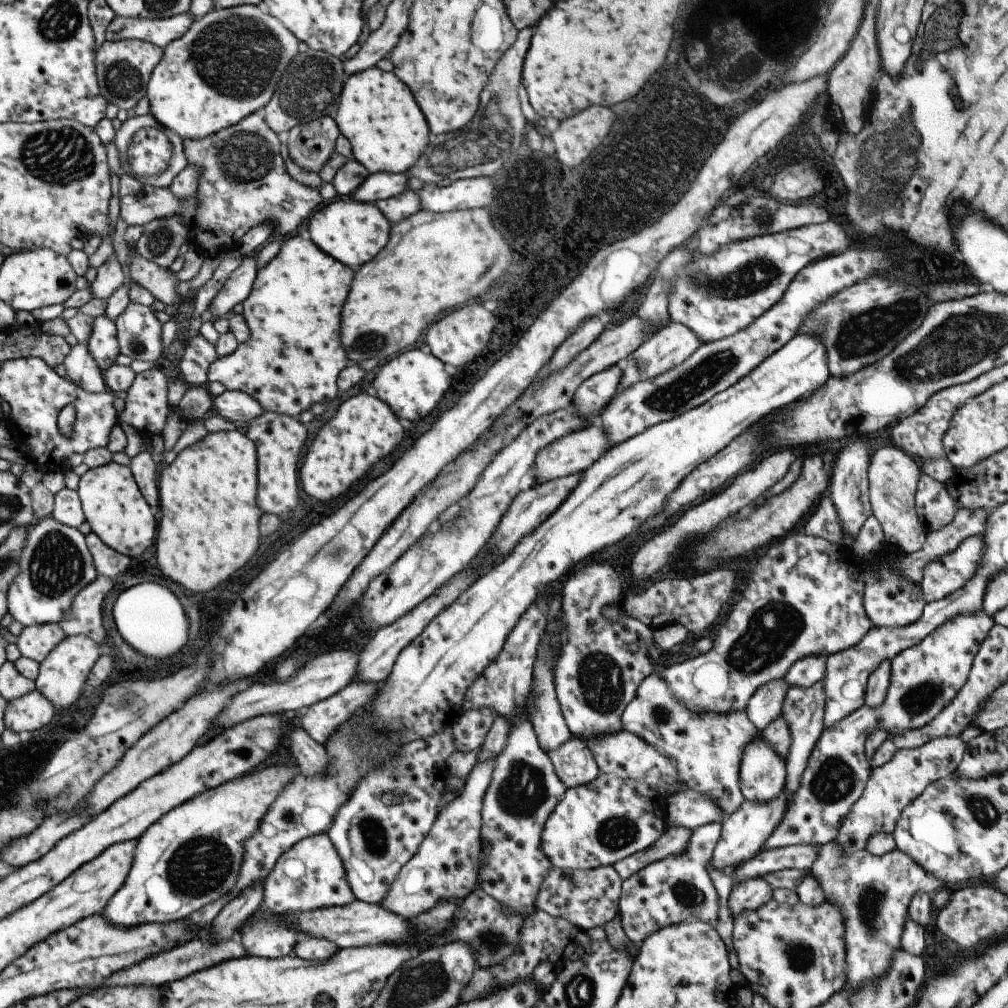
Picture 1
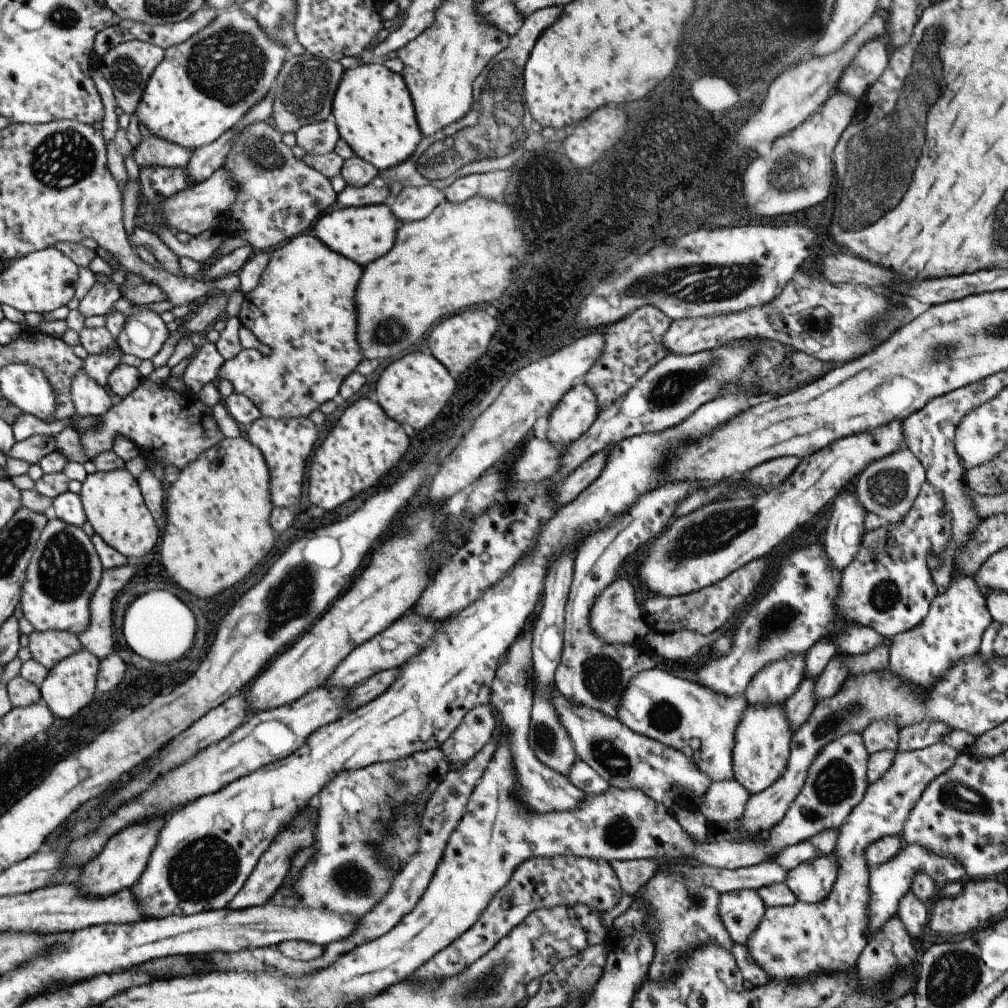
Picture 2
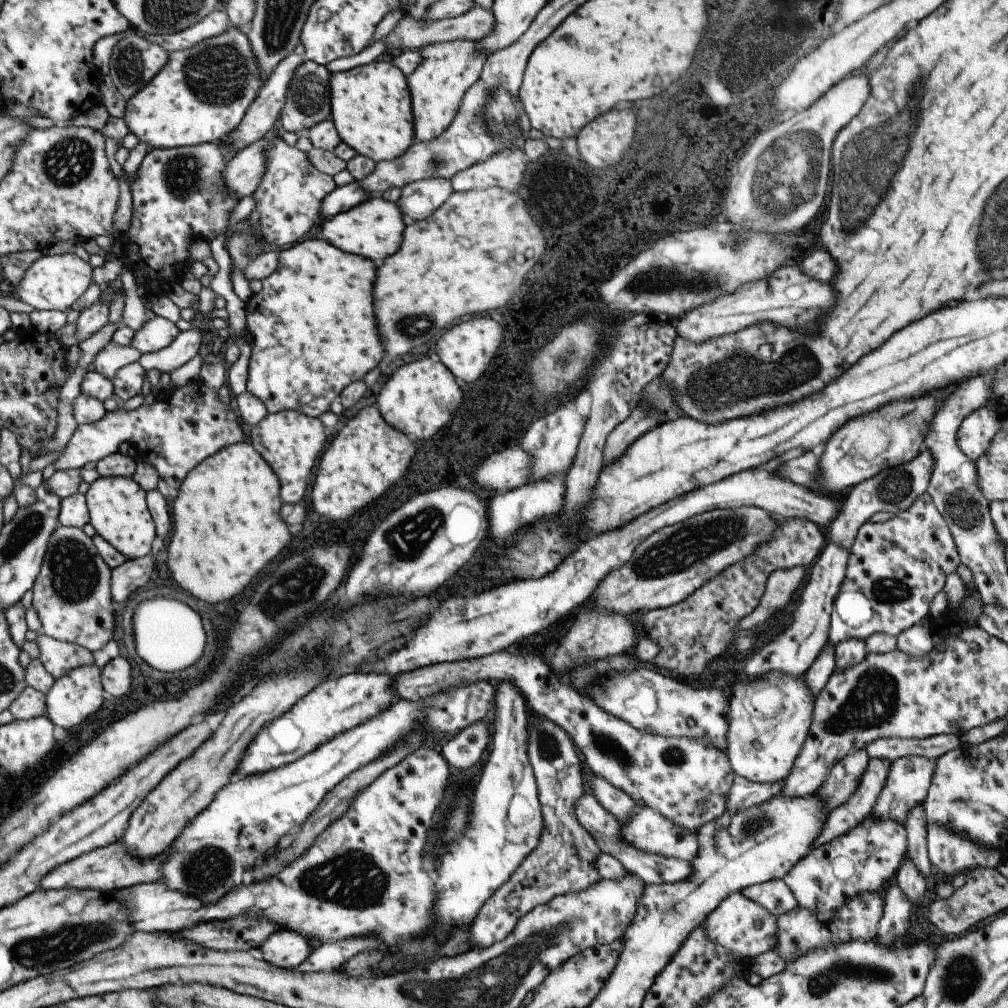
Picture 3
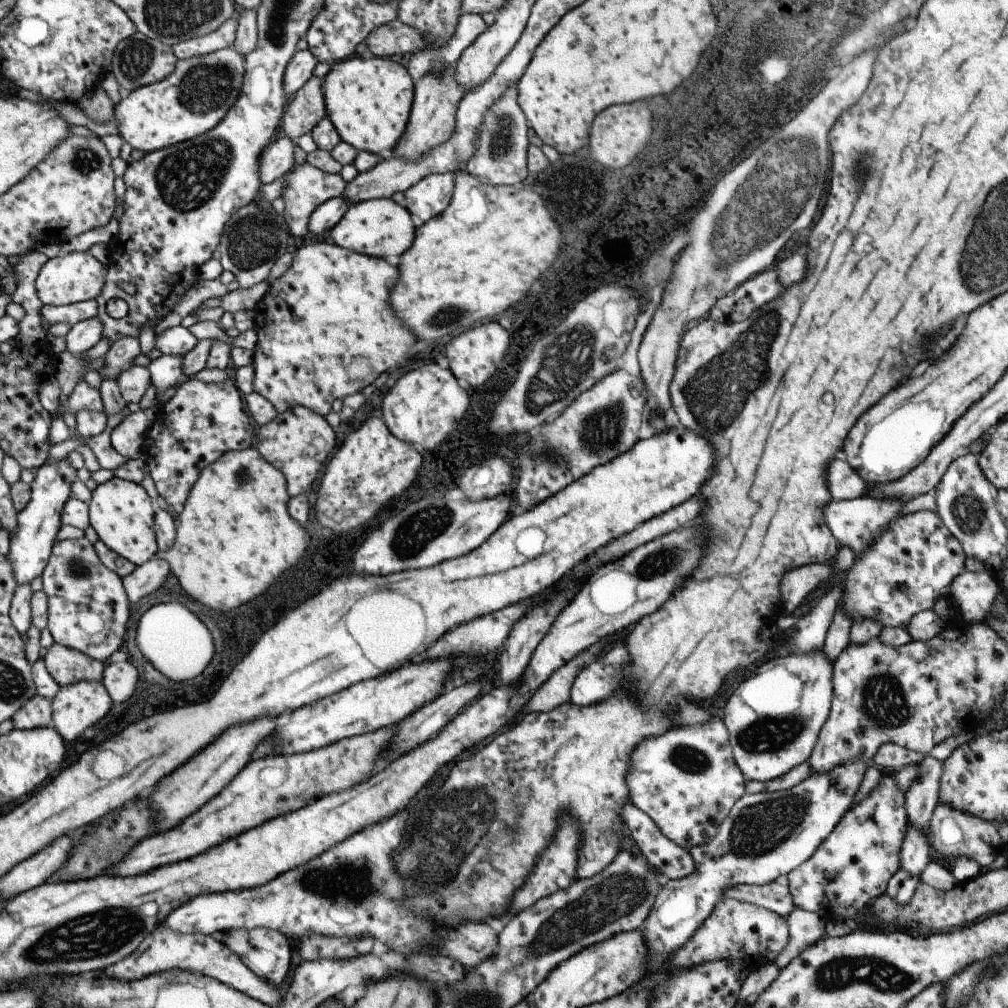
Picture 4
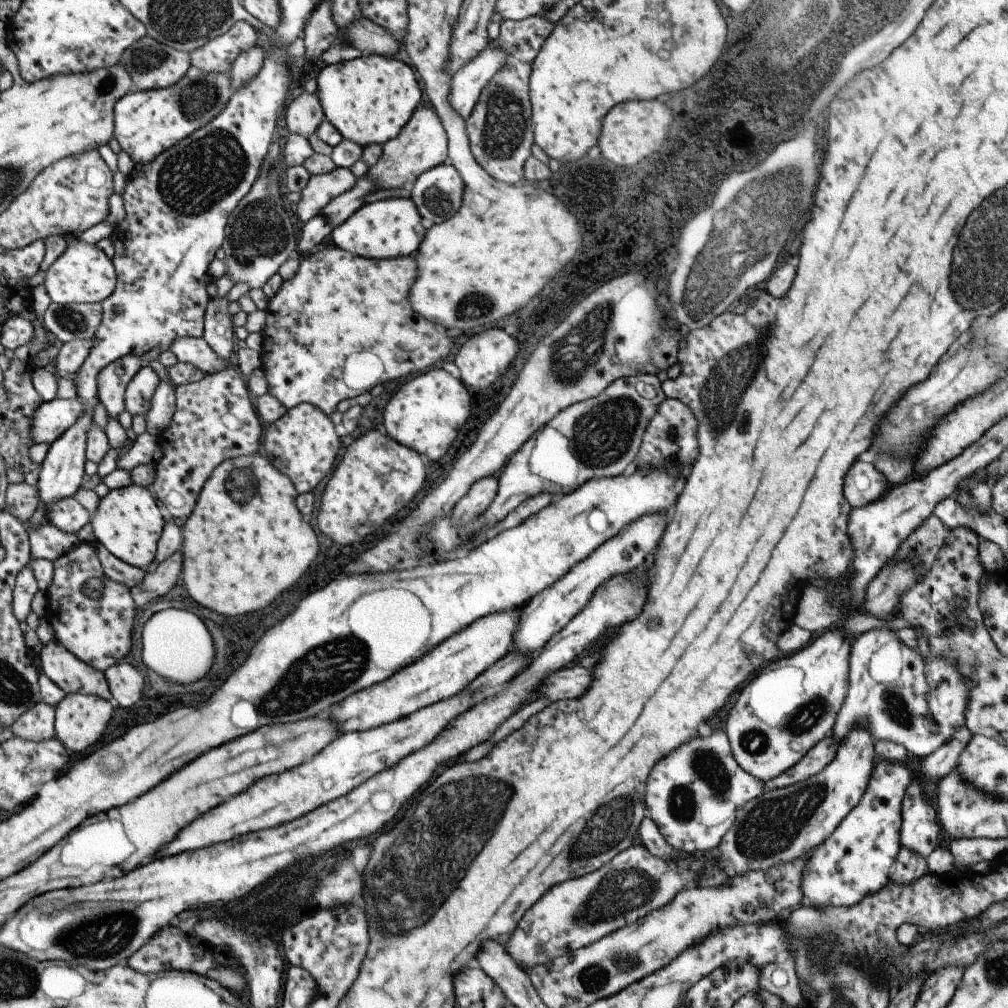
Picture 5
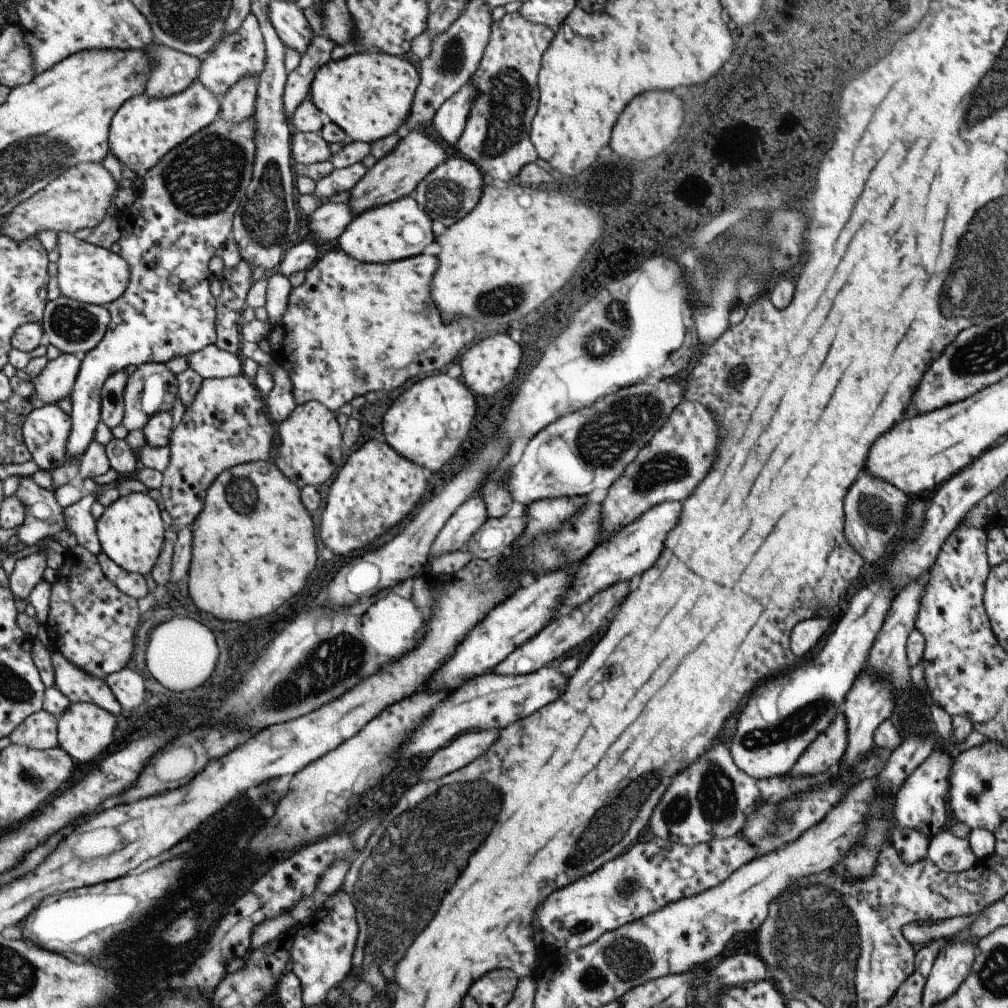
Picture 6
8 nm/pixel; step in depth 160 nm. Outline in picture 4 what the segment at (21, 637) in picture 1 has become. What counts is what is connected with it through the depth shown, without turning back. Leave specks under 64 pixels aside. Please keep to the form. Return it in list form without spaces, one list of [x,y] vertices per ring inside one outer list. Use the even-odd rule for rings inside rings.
[[[56,643],[47,648],[43,663],[47,673],[59,687],[81,680],[101,683],[105,666],[77,650]]]

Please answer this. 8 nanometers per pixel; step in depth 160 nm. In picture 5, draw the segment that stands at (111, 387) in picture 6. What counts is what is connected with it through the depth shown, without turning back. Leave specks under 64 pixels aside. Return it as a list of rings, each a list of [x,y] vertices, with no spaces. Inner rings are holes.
[[[126,355],[99,371],[96,380],[97,396],[108,418],[117,419],[124,410],[124,390],[131,377],[142,367],[140,358]]]

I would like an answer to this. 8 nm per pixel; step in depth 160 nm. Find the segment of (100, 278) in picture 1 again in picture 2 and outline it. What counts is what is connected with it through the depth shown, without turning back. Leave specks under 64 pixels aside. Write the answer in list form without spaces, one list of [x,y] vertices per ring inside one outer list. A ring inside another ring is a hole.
[[[108,276],[107,284],[96,284],[85,293],[83,298],[78,300],[76,309],[85,317],[95,315],[105,315],[114,302],[120,298],[118,286],[116,286]]]

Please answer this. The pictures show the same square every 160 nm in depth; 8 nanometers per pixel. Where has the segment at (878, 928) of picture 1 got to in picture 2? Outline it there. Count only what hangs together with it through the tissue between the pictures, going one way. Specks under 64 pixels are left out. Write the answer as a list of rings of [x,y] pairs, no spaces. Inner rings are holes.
[[[917,843],[903,844],[900,851],[887,862],[868,869],[868,934],[870,936],[888,918],[895,916],[900,898],[910,888],[910,882],[915,871],[927,873],[934,882],[961,881],[966,878],[966,872],[961,863],[949,855],[938,855]]]

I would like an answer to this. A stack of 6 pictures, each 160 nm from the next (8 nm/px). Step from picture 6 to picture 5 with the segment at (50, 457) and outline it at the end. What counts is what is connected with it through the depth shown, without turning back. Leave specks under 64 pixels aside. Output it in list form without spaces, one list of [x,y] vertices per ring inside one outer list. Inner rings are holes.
[[[77,397],[66,400],[55,398],[42,402],[33,412],[28,426],[32,444],[50,445],[83,411],[84,408]]]

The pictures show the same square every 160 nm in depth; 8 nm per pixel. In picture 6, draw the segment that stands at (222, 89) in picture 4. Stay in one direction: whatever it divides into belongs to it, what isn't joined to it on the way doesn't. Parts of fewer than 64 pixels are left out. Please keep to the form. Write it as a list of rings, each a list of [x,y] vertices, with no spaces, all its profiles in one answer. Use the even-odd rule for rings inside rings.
[[[198,80],[173,97],[156,99],[145,94],[131,97],[111,117],[107,135],[108,151],[119,164],[140,175],[153,168],[166,152],[219,118],[218,102],[219,99]]]

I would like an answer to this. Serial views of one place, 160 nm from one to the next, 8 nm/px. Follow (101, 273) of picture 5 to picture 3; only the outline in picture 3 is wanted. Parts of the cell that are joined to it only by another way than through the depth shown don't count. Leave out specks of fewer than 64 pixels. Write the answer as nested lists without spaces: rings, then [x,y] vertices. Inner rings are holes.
[[[73,253],[42,254],[27,268],[21,282],[14,287],[15,297],[36,310],[65,311],[88,289],[92,282],[91,269],[87,261]]]

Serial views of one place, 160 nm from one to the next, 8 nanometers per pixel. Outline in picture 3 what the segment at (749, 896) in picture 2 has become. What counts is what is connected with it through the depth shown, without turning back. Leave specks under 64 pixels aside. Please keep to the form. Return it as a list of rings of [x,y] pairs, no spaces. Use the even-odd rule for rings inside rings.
[[[740,891],[728,894],[719,902],[706,916],[703,928],[706,937],[711,942],[737,954],[757,957],[761,953],[770,951],[777,944],[776,918],[762,906],[745,898],[743,892]],[[757,936],[759,936],[759,950],[757,950]]]

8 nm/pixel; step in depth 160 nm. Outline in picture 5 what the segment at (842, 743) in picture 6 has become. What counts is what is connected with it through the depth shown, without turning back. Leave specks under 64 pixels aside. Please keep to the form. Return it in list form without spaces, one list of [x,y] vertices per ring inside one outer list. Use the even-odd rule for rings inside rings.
[[[831,735],[821,739],[805,753],[797,764],[764,783],[765,790],[786,787],[817,774],[830,760],[833,760],[837,747],[838,742],[834,741]]]

